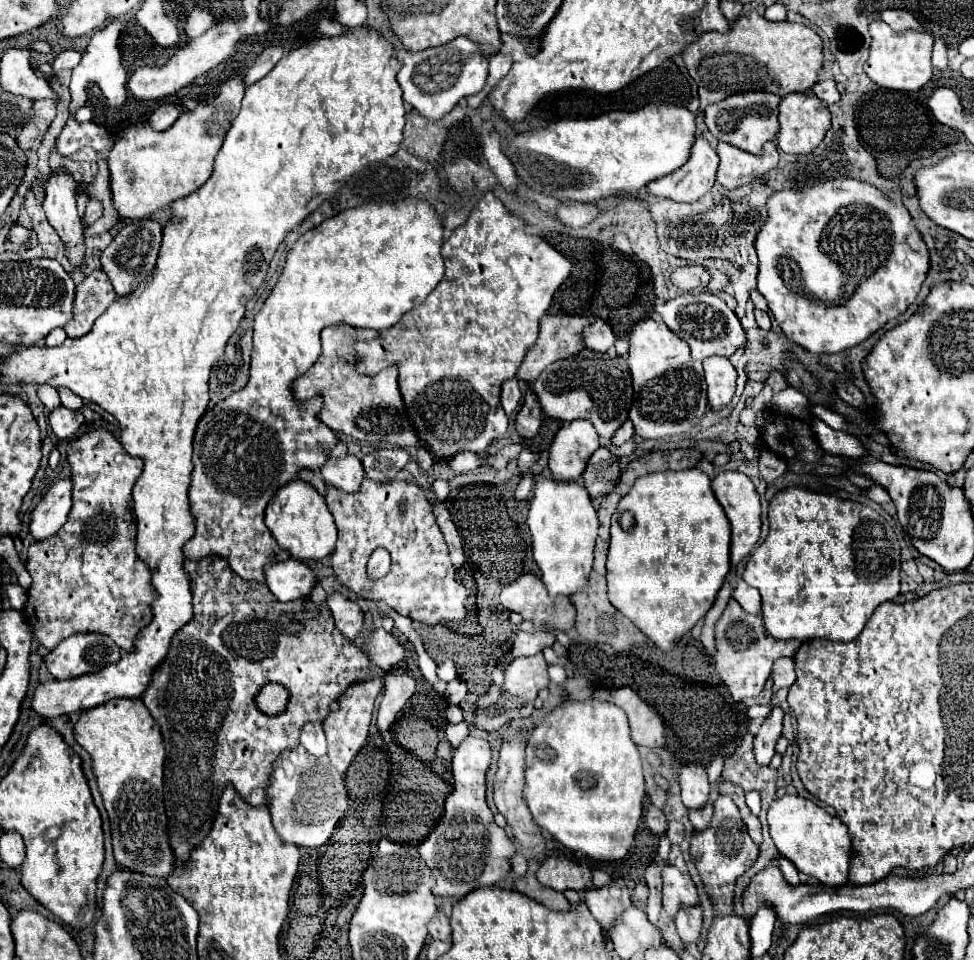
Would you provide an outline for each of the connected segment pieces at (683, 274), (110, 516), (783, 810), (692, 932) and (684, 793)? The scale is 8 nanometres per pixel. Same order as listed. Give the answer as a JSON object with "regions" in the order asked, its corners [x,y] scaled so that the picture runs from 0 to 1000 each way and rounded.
{"regions":[[[[700,277],[690,283],[690,296],[698,304],[719,304],[727,298],[729,285],[721,277]]],[[[101,446],[70,463],[70,483],[74,500],[74,529],[70,544],[60,556],[29,571],[27,592],[33,600],[33,610],[29,613],[29,625],[23,633],[23,642],[31,650],[35,665],[49,677],[72,660],[103,658],[117,665],[117,669],[129,679],[136,679],[142,660],[156,648],[156,627],[162,623],[162,617],[154,606],[154,592],[140,577],[136,506],[148,488],[148,479],[133,475],[115,450]]],[[[803,829],[789,842],[789,860],[801,890],[807,892],[821,908],[840,915],[848,923],[871,919],[871,898],[875,892],[873,871],[858,850],[848,848],[842,840],[823,829]]],[[[713,944],[700,950],[702,954],[698,952],[692,954],[696,975],[702,983],[715,983],[719,979],[719,969],[721,969],[721,944]]],[[[704,796],[698,804],[698,829],[706,844],[717,844],[727,835],[727,808],[719,796]]]]}

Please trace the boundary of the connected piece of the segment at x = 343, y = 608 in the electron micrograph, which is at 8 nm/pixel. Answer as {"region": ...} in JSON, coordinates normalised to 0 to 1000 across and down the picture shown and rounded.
{"region":[[[341,619],[335,629],[339,631],[341,635],[341,642],[343,642],[343,648],[345,648],[345,654],[359,667],[359,669],[366,669],[366,665],[372,660],[372,654],[374,654],[374,638],[370,635],[368,629],[355,625],[353,621],[349,619]]]}

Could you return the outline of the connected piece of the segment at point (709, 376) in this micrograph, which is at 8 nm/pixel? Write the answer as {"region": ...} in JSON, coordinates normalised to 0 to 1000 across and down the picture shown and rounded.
{"region":[[[725,373],[723,392],[727,400],[727,421],[731,427],[741,427],[754,413],[756,385],[747,373]]]}

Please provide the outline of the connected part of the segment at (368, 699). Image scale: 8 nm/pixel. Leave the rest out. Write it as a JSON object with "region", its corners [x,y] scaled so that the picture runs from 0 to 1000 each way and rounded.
{"region":[[[376,708],[376,710],[363,710],[355,717],[355,721],[351,723],[349,731],[349,740],[347,742],[339,742],[335,746],[335,750],[331,752],[333,763],[335,763],[335,771],[337,771],[337,790],[341,794],[341,798],[353,808],[357,804],[357,800],[368,781],[376,775],[378,769],[378,758],[380,758],[380,750],[382,750],[382,740],[384,740],[384,729],[386,725],[392,721],[394,710],[388,708]]]}

